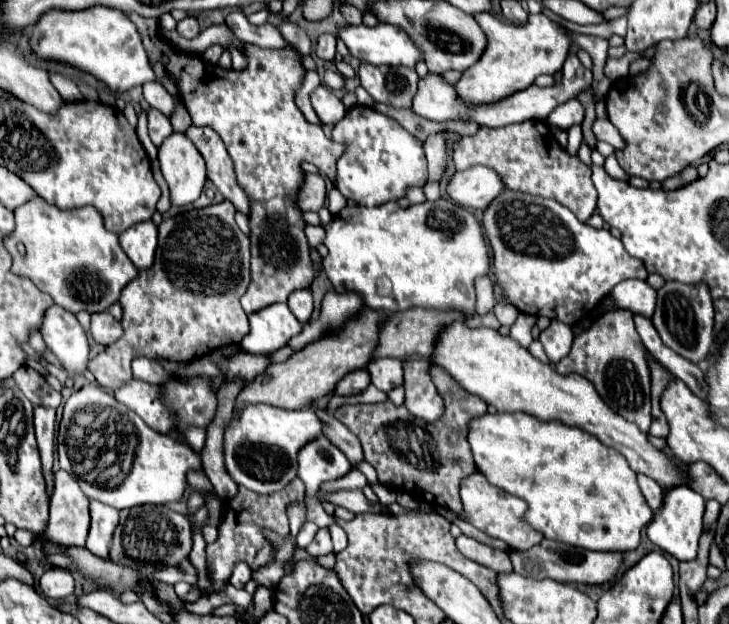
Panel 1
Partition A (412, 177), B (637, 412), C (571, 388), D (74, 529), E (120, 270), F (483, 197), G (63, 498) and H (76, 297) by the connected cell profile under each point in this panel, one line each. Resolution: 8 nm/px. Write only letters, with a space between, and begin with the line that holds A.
A
B
C
D G
E H
F

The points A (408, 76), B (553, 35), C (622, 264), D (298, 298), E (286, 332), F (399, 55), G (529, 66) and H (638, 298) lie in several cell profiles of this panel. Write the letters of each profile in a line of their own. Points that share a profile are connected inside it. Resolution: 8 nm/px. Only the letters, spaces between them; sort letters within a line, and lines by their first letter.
A
B G
C
D
E
F
H

